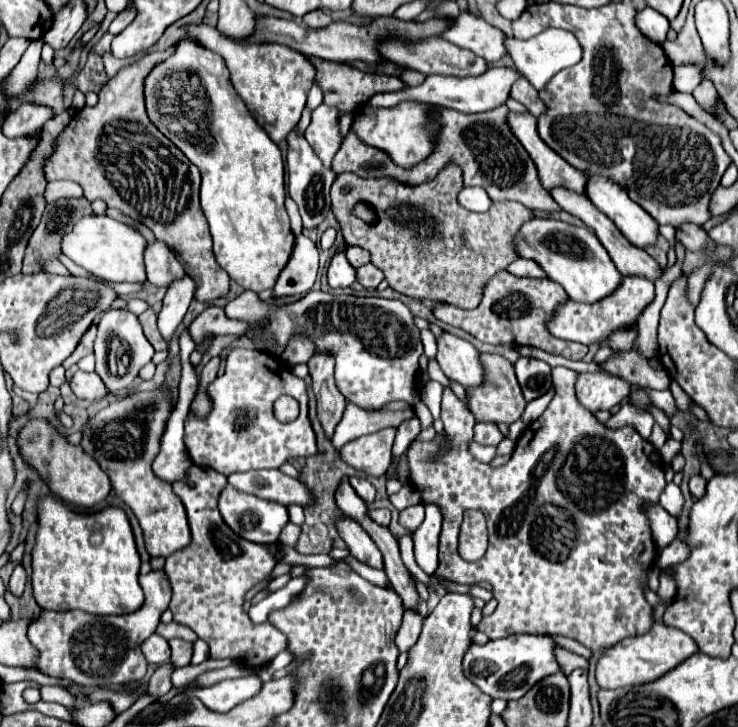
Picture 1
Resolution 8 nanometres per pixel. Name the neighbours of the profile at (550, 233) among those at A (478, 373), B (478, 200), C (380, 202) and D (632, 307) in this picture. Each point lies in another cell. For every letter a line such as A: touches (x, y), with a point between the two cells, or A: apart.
A: apart
B: apart
C: touches (514, 236)
D: touches (598, 300)

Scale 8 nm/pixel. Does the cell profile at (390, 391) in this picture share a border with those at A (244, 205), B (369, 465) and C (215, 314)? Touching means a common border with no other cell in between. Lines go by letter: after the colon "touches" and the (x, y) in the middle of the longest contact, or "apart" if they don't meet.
A: touches (251, 290)
B: apart
C: touches (247, 321)

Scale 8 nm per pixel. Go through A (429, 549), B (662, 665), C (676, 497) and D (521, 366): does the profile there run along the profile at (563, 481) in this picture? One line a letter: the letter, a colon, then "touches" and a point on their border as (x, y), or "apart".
A: touches (439, 533)
B: touches (630, 636)
C: touches (662, 492)
D: touches (551, 378)

